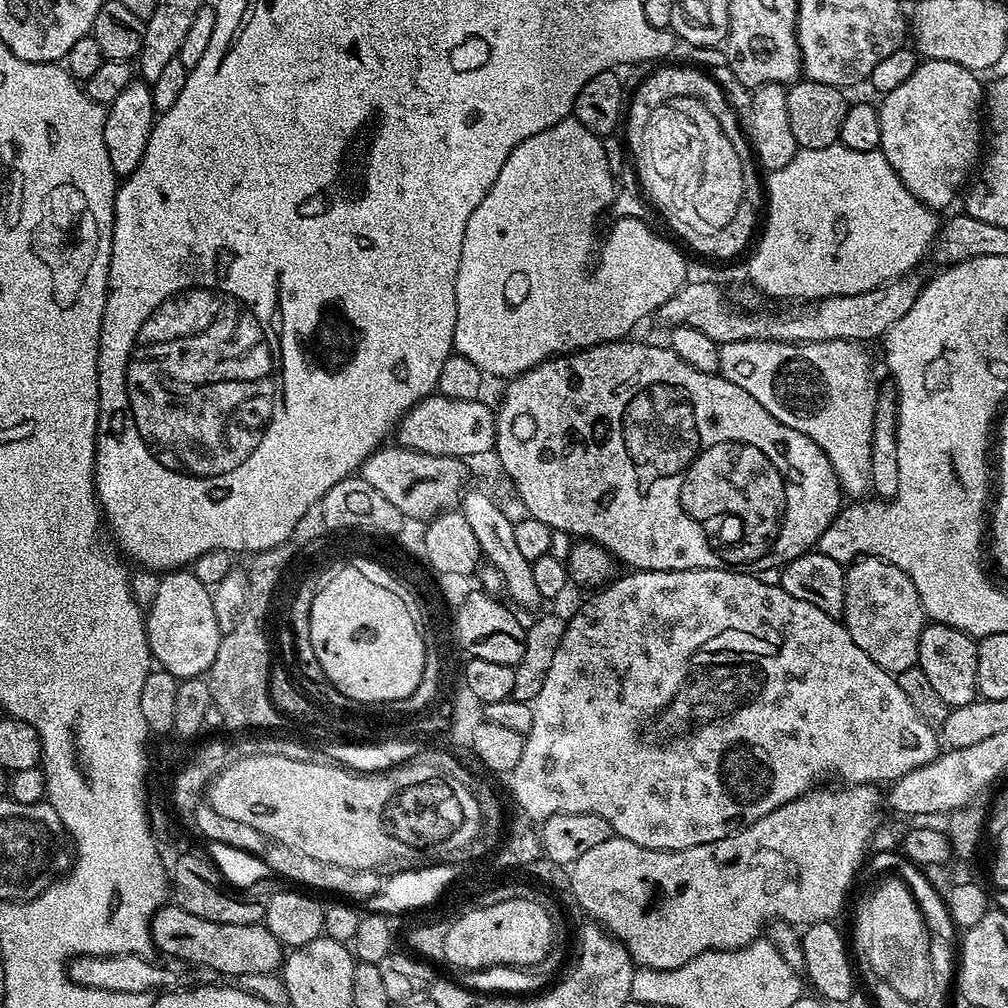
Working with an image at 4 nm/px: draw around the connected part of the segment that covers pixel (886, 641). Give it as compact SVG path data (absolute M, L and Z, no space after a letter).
M860 558L847 565L842 623L850 638L854 638L882 670L895 674L917 667L918 642L926 617L914 582L910 582L898 566L875 558Z

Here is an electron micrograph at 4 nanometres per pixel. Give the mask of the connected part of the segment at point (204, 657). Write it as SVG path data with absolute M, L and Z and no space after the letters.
M172 570L160 576L158 594L155 595L153 604L146 608L146 627L153 661L163 671L174 674L179 681L204 676L218 654L222 633L218 626L218 618L214 614L212 593L208 586L195 577L192 570Z

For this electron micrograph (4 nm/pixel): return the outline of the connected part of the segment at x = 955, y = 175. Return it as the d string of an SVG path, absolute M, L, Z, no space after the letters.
M925 59L917 63L914 74L902 86L883 93L884 101L879 101L882 122L879 151L894 166L902 186L927 208L950 207L981 159L982 101L986 92L982 84L980 88L979 79L977 73L954 62Z

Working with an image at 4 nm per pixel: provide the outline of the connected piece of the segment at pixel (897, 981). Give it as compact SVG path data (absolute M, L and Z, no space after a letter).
M888 878L885 880L888 881L886 881L885 884L878 885L877 888L861 902L860 909L856 912L856 944L854 940L855 951L857 948L857 950L860 951L861 958L872 967L872 972L877 976L875 978L877 981L889 984L893 990L898 990L898 994L902 994L902 998L910 998L911 1000L927 1000L934 988L930 956L931 934L928 932L927 924L923 918L923 912L919 909L914 894L911 893L911 890L907 887L904 881L899 878Z

